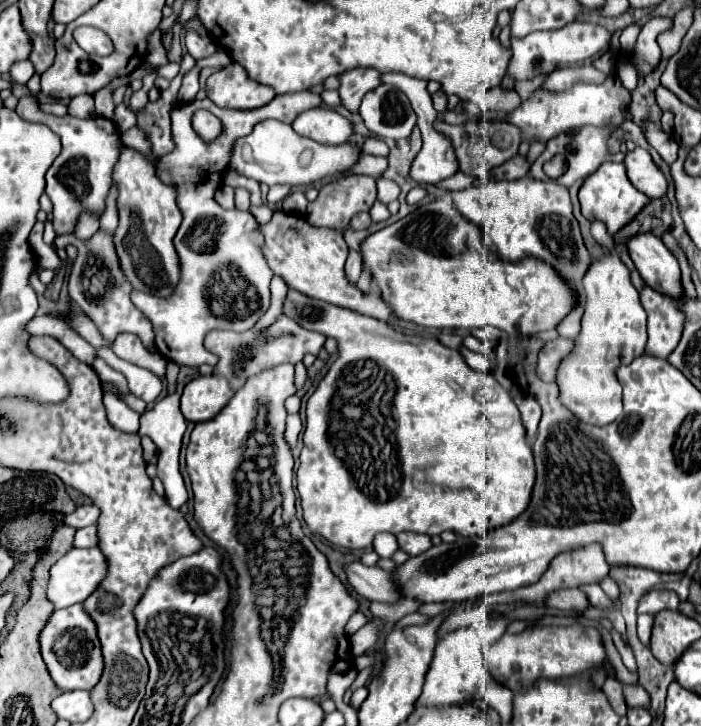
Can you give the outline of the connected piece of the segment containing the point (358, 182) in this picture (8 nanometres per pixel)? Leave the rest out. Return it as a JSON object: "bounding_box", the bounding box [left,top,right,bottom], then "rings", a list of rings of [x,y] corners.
{"bounding_box":[307,175,375,231],"rings":[[[345,175],[339,177],[333,183],[327,183],[321,191],[319,197],[309,203],[307,207],[307,221],[309,225],[313,223],[313,227],[329,227],[329,229],[337,229],[343,231],[349,227],[349,219],[353,219],[357,213],[369,211],[375,203],[375,179],[369,175]]]}

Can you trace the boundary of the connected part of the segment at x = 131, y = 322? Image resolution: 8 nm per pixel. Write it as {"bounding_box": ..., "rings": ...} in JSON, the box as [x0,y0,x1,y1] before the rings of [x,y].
{"bounding_box":[69,229,153,347],"rings":[[[99,229],[87,241],[73,239],[73,245],[77,247],[77,257],[73,261],[71,275],[69,275],[69,297],[71,297],[71,301],[83,311],[83,315],[87,315],[97,325],[97,329],[101,331],[101,335],[105,339],[113,341],[119,333],[129,331],[129,333],[135,333],[143,341],[145,347],[153,345],[151,321],[131,301],[133,285],[129,283],[129,279],[125,277],[125,273],[119,265],[113,235]]]}

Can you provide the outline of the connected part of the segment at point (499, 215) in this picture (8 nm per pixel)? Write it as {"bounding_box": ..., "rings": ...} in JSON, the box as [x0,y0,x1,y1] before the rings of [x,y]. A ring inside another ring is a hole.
{"bounding_box":[447,175,591,289],"rings":[[[527,175],[525,179],[515,181],[483,181],[463,191],[451,191],[447,197],[451,197],[455,209],[465,219],[479,225],[479,229],[483,229],[481,233],[491,237],[495,251],[503,259],[545,259],[547,263],[553,263],[553,267],[557,267],[563,277],[573,279],[573,283],[581,289],[581,279],[591,263],[591,257],[583,245],[579,225],[571,213],[567,187]]]}

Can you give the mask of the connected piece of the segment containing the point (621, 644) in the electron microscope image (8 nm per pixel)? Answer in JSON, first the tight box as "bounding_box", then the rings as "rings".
{"bounding_box":[610,629,637,672],"rings":[[[612,629],[610,634],[626,668],[630,672],[636,672],[637,663],[631,648],[626,645],[622,636],[615,629]]]}

